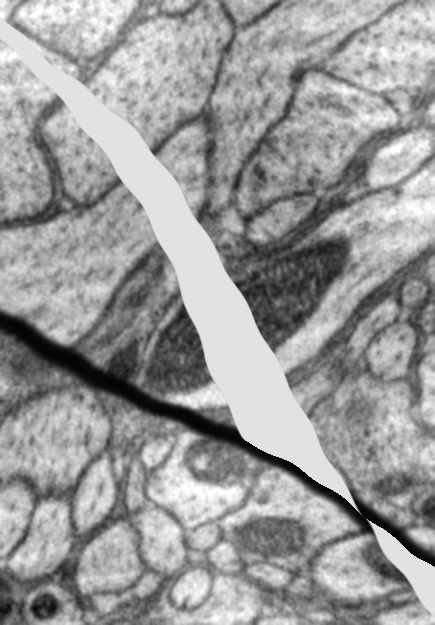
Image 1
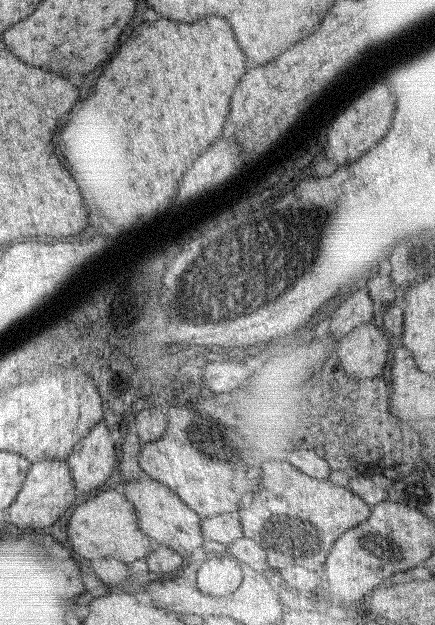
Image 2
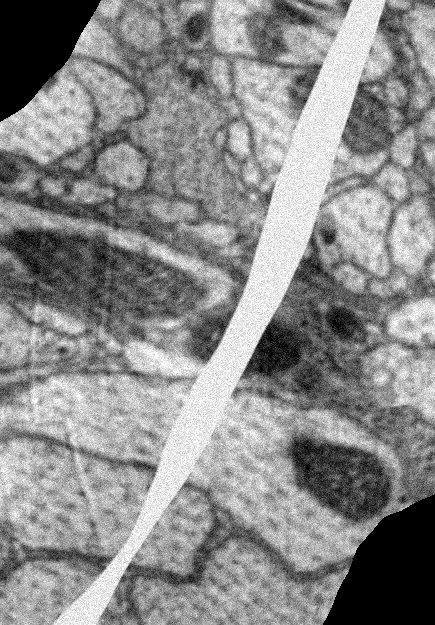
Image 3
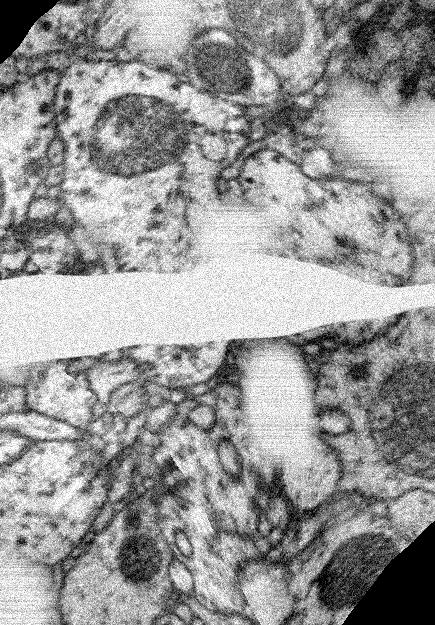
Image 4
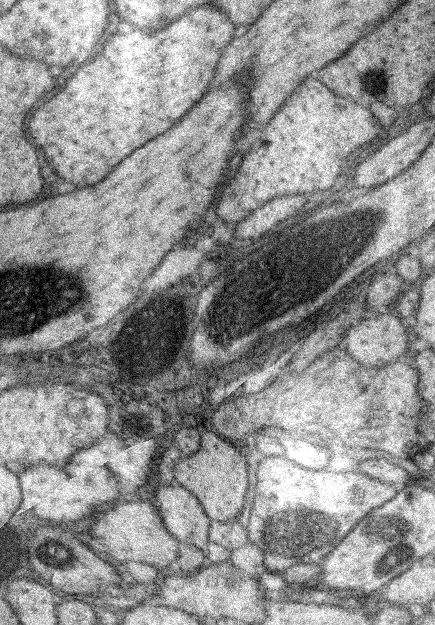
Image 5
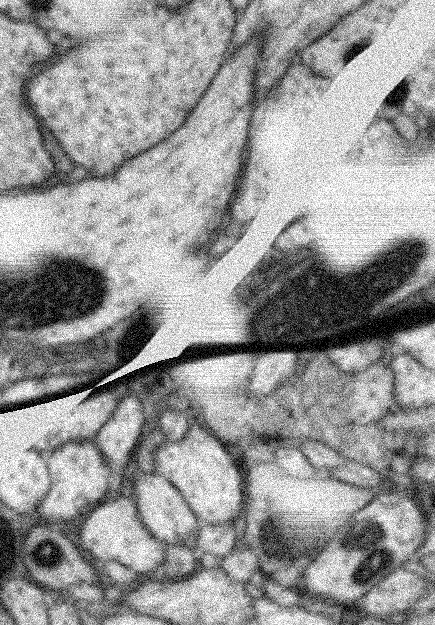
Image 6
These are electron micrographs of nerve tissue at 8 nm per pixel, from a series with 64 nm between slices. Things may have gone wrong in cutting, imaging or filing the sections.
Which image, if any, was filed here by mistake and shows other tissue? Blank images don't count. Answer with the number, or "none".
4

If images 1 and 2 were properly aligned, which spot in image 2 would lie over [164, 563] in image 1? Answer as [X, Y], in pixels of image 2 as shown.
[183, 548]

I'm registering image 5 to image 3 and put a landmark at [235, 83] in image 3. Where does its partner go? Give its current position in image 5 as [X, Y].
[376, 481]

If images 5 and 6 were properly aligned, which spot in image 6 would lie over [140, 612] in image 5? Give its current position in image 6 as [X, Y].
[125, 620]

